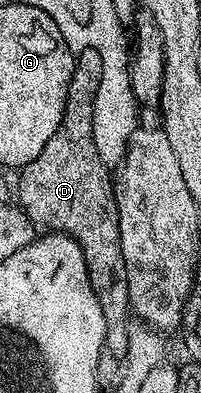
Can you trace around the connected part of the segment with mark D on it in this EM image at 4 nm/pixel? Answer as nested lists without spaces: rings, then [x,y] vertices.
[[[80,50],[75,59],[73,76],[69,80],[69,88],[65,96],[65,108],[61,116],[61,124],[57,124],[57,132],[49,136],[49,144],[41,148],[41,156],[29,165],[22,167],[19,178],[19,199],[21,207],[32,224],[38,224],[51,232],[68,234],[81,248],[81,256],[85,256],[85,268],[89,272],[89,284],[97,296],[97,304],[101,304],[101,312],[105,316],[106,353],[112,354],[115,360],[121,360],[129,348],[129,332],[127,327],[132,317],[129,304],[129,290],[125,280],[125,260],[121,256],[121,232],[119,217],[115,203],[113,178],[108,167],[103,165],[97,152],[97,144],[93,144],[93,104],[97,100],[97,88],[101,88],[101,56],[95,50]]]

